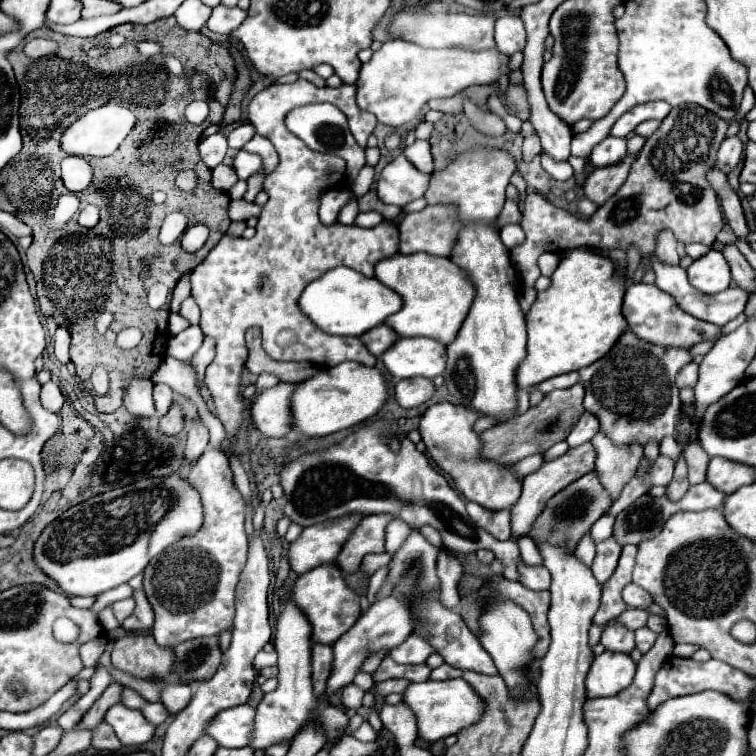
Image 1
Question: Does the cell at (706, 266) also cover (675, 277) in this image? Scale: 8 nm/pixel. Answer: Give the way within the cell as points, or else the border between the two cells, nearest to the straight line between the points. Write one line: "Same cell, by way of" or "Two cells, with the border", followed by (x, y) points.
Two cells, with the border (686, 270), (689, 283), (701, 293), (717, 294), (730, 287)

